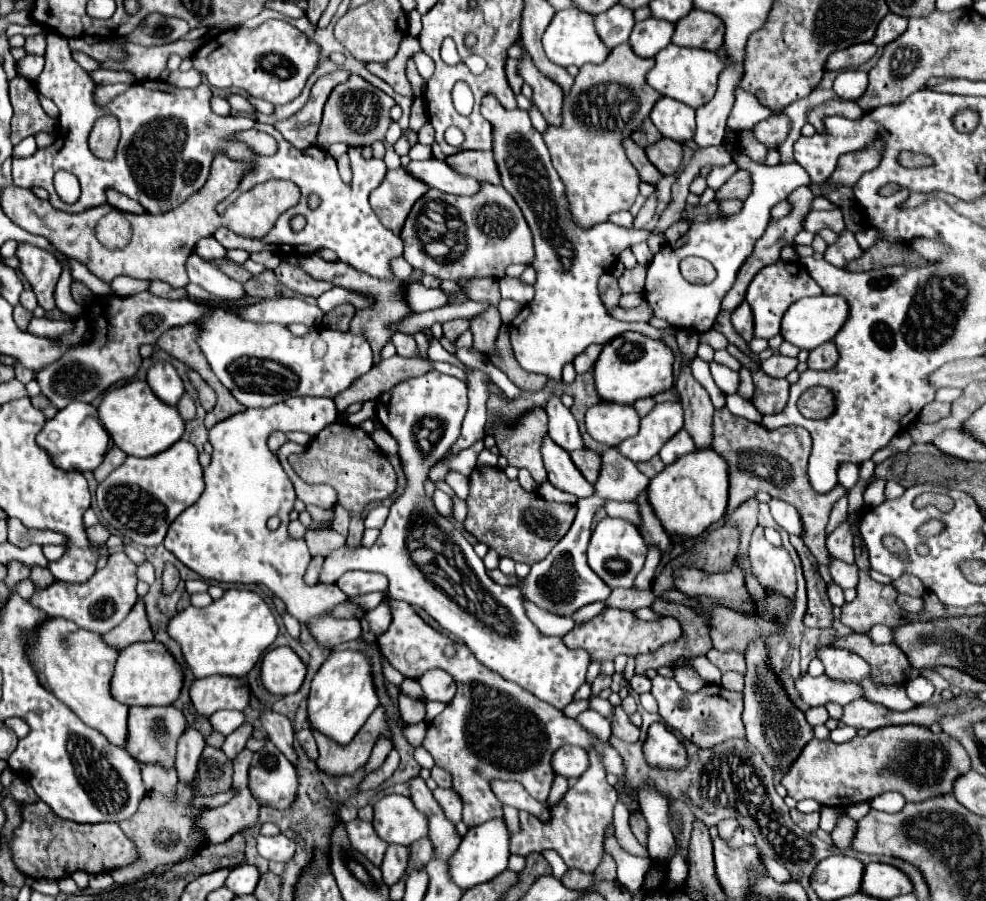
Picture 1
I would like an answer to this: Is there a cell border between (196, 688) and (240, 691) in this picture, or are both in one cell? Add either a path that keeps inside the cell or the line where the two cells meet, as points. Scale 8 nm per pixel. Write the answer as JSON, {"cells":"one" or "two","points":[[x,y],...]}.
{"cells":"one","points":[[209,687]]}

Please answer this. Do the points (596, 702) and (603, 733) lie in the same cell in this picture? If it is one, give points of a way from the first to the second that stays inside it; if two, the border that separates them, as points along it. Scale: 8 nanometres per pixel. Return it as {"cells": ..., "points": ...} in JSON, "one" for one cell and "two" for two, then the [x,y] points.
{"cells":"two","points":[[590,708],[593,708],[595,711],[598,711],[601,715],[603,715],[603,717],[606,717],[610,721]]}

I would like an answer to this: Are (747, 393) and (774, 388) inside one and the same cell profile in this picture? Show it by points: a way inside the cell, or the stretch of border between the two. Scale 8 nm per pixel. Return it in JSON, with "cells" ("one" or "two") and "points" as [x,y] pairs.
{"cells":"two","points":[[742,365],[749,368],[751,370],[750,372],[753,375],[753,383],[755,384],[755,396],[753,397],[752,401]]}

